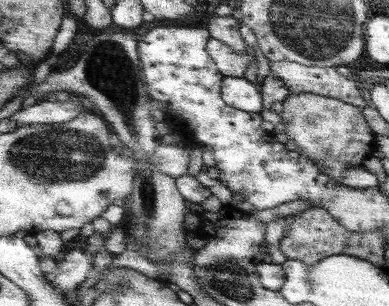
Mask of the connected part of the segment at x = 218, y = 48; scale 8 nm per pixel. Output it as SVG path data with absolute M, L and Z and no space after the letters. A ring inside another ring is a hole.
M210 37L206 51L216 64L217 70L225 77L242 78L249 76L253 55L243 51L238 53L224 42Z

